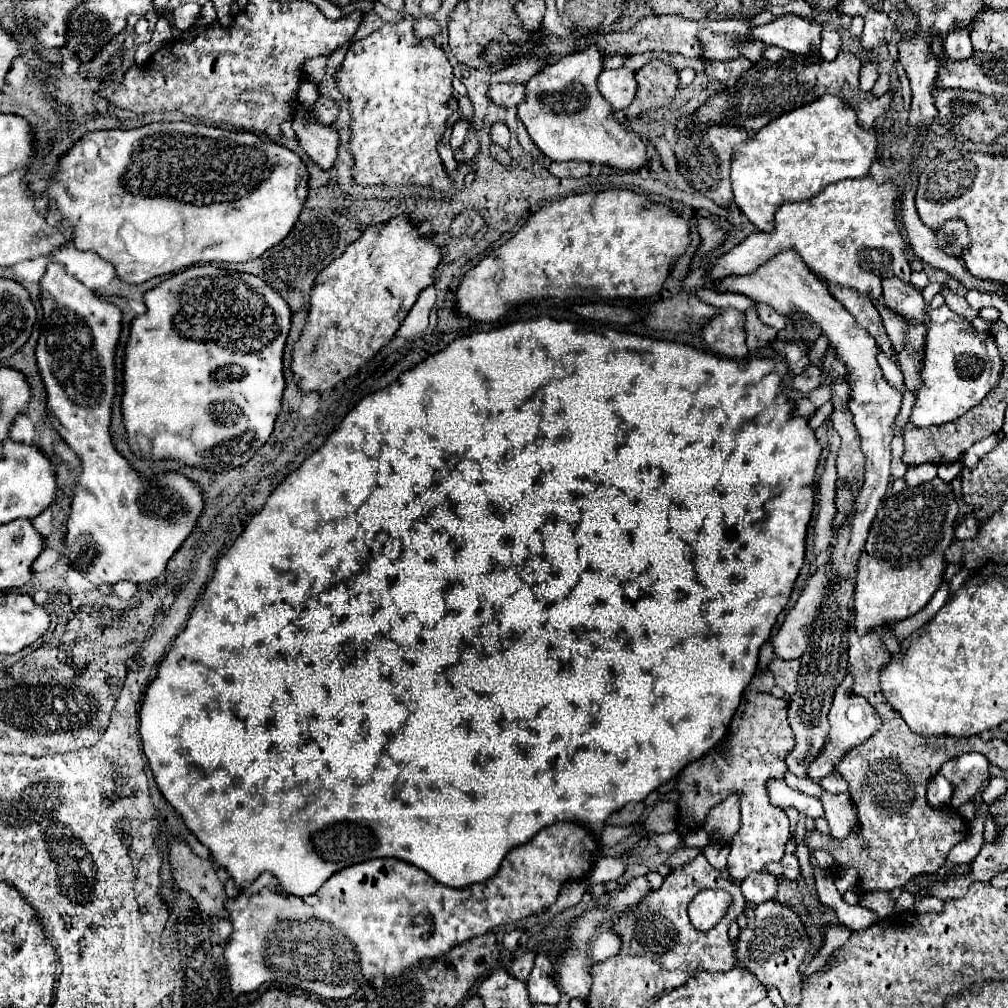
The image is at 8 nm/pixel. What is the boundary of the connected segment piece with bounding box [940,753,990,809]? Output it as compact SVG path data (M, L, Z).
M966 753L942 765L940 773L946 775L946 779L952 785L956 785L956 795L954 795L956 809L966 805L980 791L982 783L990 779L988 767L990 767L988 759L980 753Z

